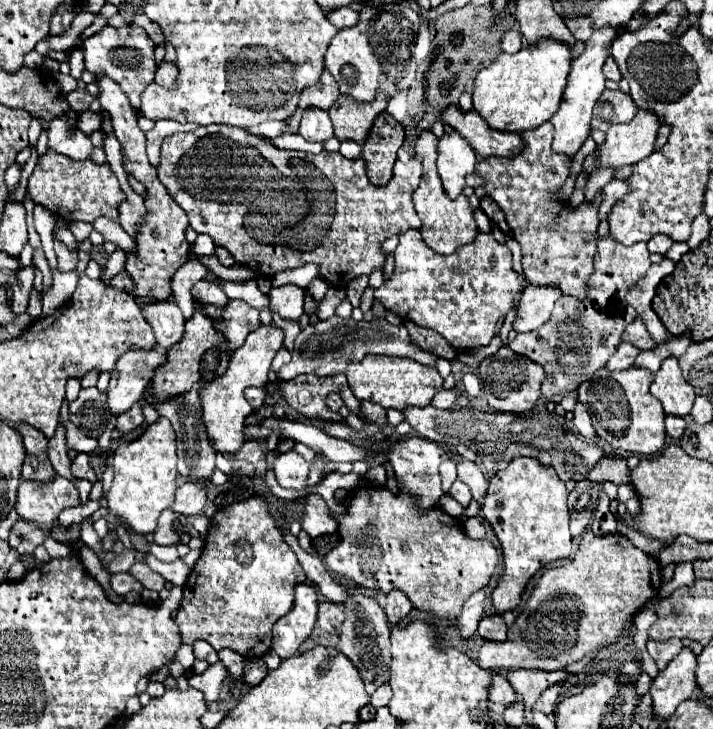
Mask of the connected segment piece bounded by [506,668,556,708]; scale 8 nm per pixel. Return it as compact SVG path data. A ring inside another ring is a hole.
M520 668L520 670L508 670L506 680L512 684L516 694L524 700L526 708L532 708L532 704L540 698L542 690L546 690L548 684L556 684L556 672L550 672L550 680L548 680L548 672L544 670Z

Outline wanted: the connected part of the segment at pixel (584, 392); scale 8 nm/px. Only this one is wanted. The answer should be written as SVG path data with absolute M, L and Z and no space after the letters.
M630 366L628 370L608 370L600 368L592 380L580 384L578 398L586 406L596 434L620 452L638 452L642 456L660 452L666 444L664 430L664 408L650 394L652 372L644 368Z

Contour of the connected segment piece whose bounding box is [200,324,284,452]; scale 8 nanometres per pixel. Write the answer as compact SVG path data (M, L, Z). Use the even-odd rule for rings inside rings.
M262 324L258 330L248 334L244 346L234 350L230 358L230 366L224 372L224 376L212 380L208 386L200 390L204 424L218 452L234 452L240 450L240 446L244 444L244 418L254 412L252 406L248 406L248 400L244 398L244 388L264 386L268 382L270 362L276 356L276 352L282 348L282 342L284 342L284 332L276 324L268 324L268 326Z

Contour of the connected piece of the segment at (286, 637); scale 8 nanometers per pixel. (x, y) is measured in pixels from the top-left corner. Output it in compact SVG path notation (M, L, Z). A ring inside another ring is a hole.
M310 582L296 584L296 600L292 610L280 618L272 628L272 650L280 658L290 658L298 652L300 644L312 634L318 612L316 586Z

